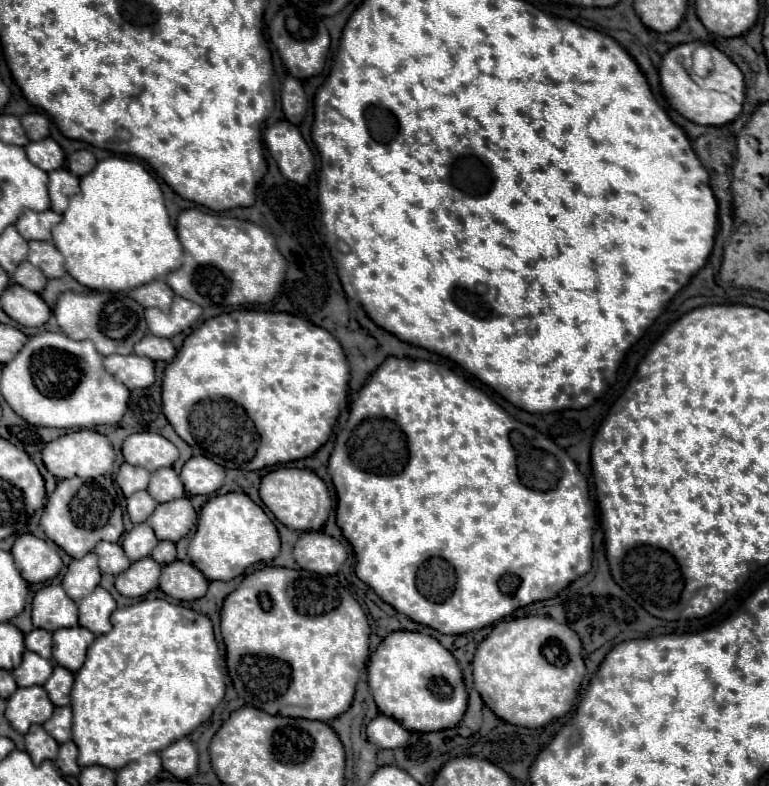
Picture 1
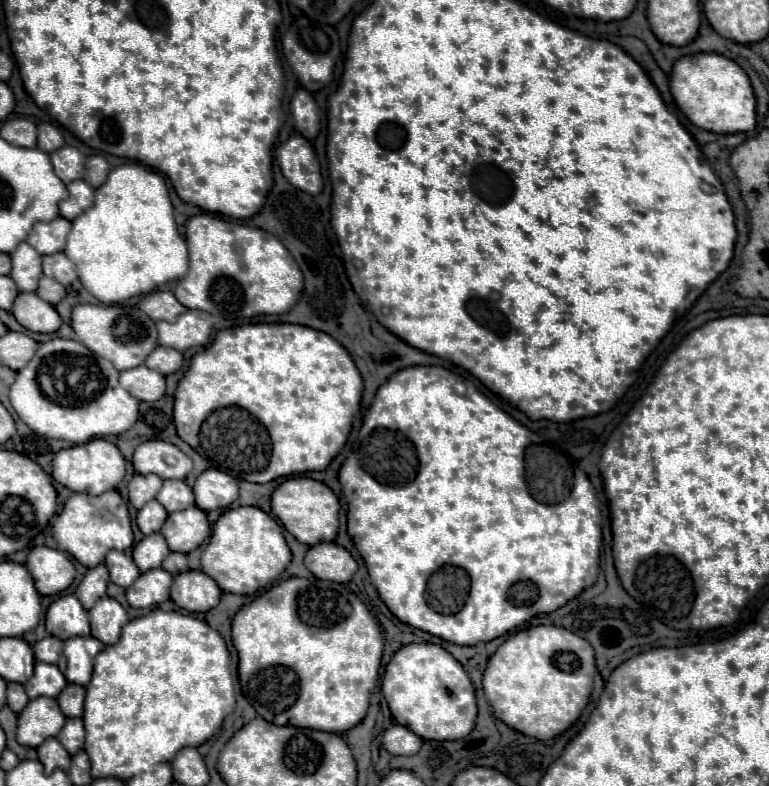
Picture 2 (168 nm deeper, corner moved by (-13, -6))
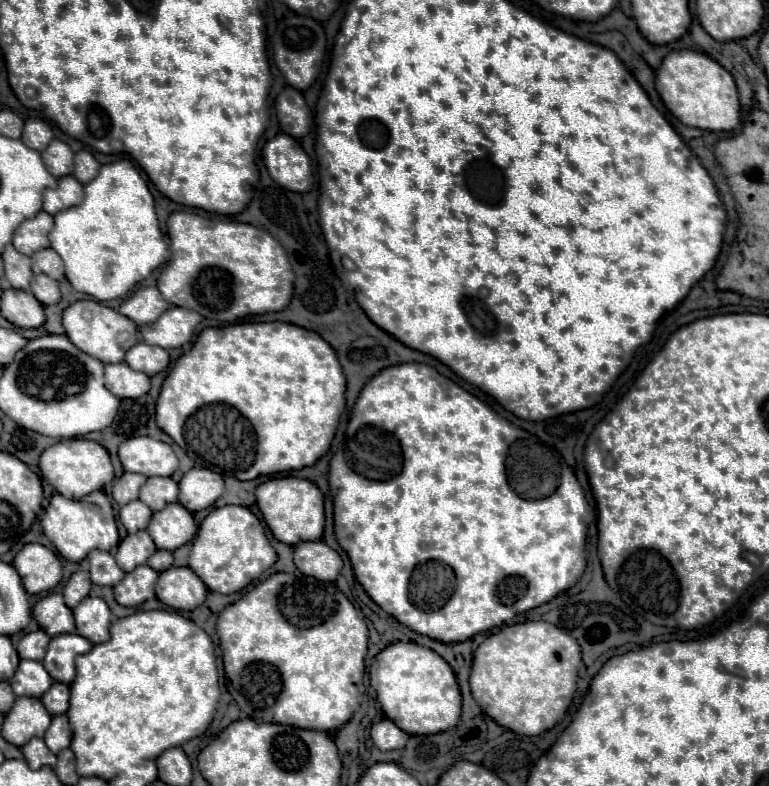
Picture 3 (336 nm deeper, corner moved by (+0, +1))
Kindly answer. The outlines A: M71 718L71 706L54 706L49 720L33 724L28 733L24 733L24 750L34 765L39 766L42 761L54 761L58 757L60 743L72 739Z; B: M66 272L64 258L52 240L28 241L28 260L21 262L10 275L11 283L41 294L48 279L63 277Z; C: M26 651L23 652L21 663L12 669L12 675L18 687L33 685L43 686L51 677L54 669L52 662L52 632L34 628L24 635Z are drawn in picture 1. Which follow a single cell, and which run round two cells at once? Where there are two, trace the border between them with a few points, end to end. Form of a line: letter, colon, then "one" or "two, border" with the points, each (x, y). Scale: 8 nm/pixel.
A: two, border (42, 724), (50, 734), (59, 743)
B: two, border (27, 260), (34, 264), (47, 279)
C: two, border (26, 650), (32, 650), (51, 661)

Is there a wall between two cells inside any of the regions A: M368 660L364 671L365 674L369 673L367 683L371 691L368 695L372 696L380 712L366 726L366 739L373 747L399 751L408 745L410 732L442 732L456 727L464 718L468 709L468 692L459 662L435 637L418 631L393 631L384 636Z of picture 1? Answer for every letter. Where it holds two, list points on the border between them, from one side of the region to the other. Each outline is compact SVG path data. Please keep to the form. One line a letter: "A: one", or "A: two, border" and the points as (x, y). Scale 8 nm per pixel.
A: two, border (380, 714), (396, 719), (409, 732)

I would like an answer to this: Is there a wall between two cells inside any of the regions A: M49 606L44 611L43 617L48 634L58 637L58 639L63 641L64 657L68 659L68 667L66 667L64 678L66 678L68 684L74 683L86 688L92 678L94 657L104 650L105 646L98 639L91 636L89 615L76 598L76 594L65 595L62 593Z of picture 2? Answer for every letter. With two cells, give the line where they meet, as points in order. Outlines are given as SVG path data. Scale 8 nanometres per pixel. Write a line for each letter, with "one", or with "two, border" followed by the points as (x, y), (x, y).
A: two, border (90, 636), (76, 635), (63, 641)

